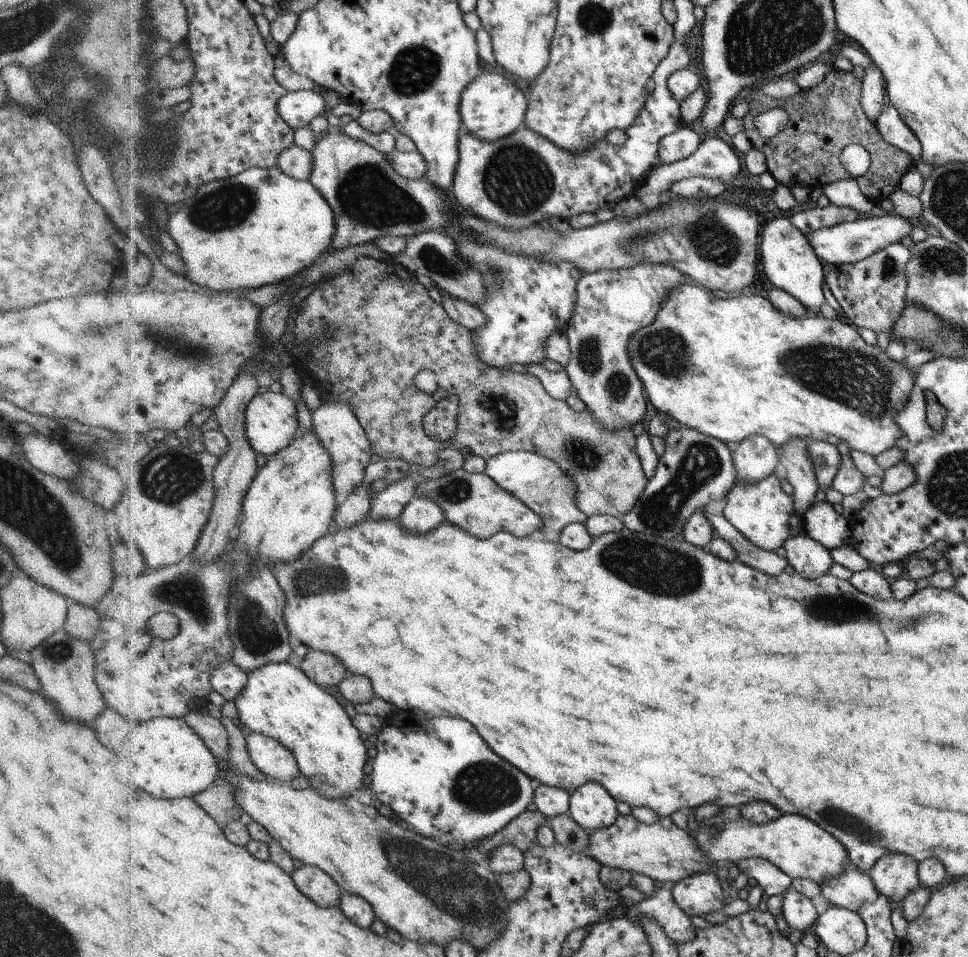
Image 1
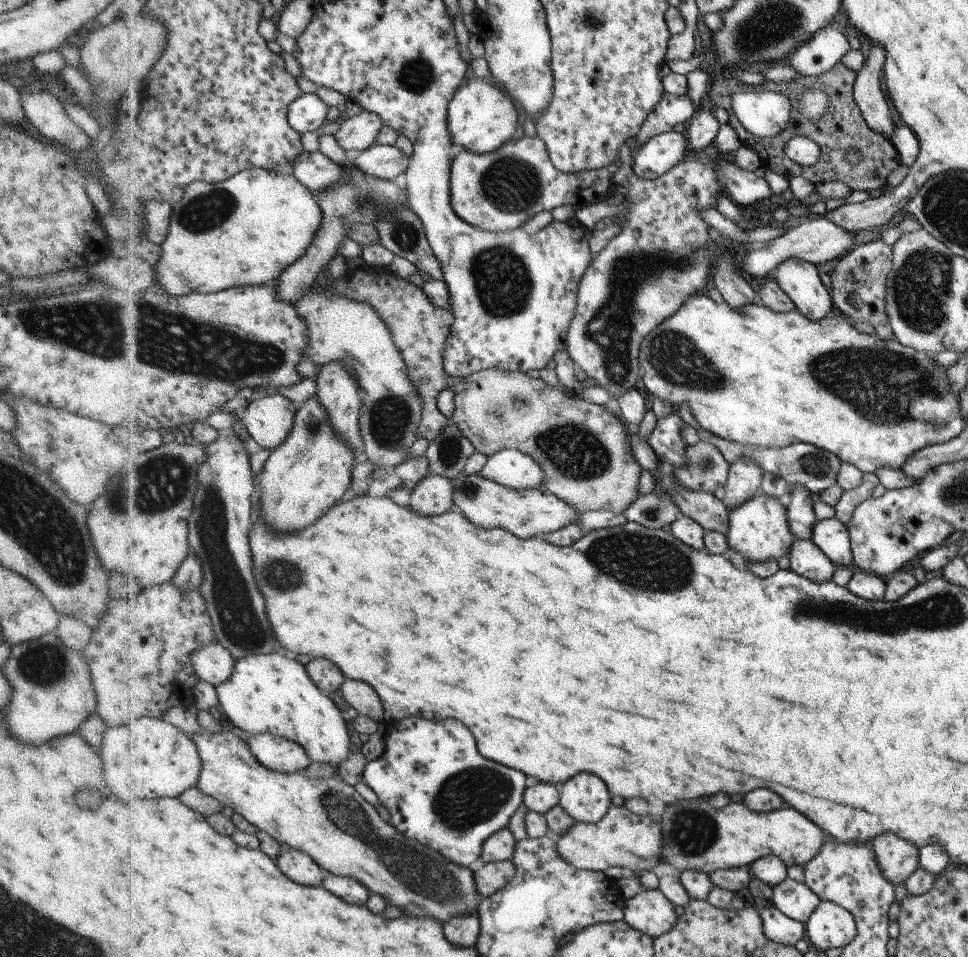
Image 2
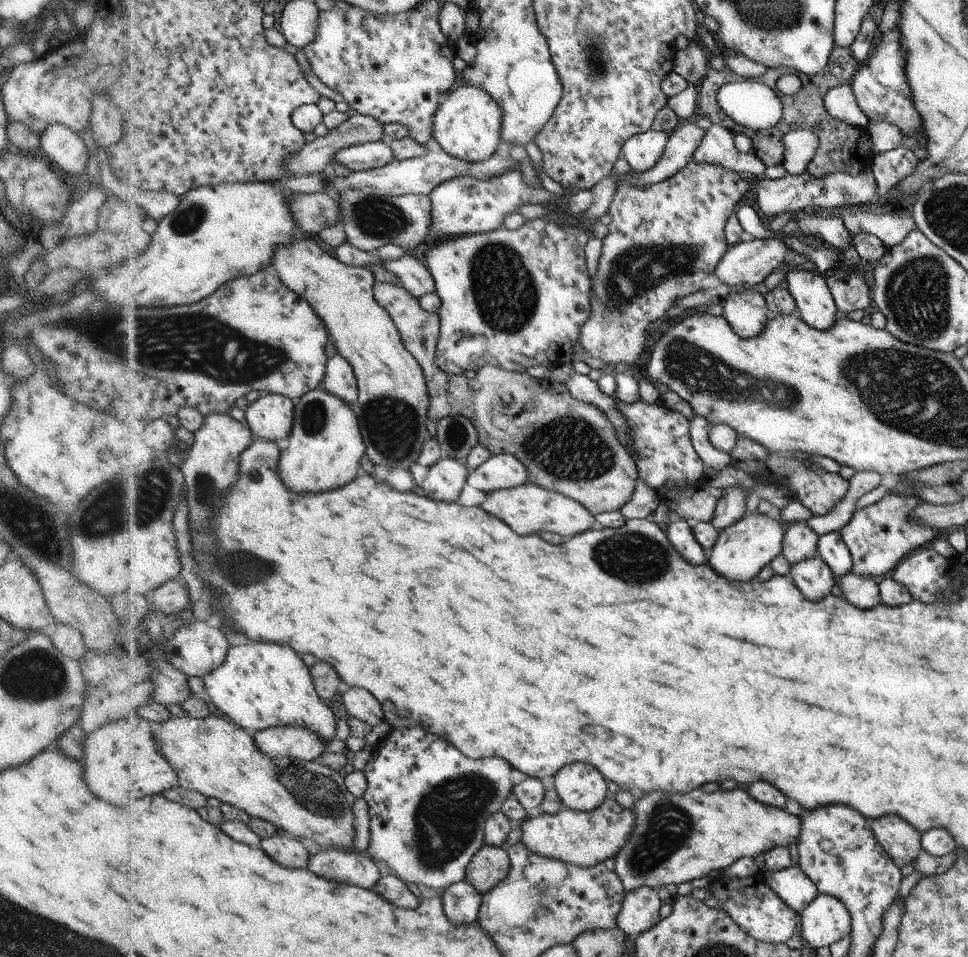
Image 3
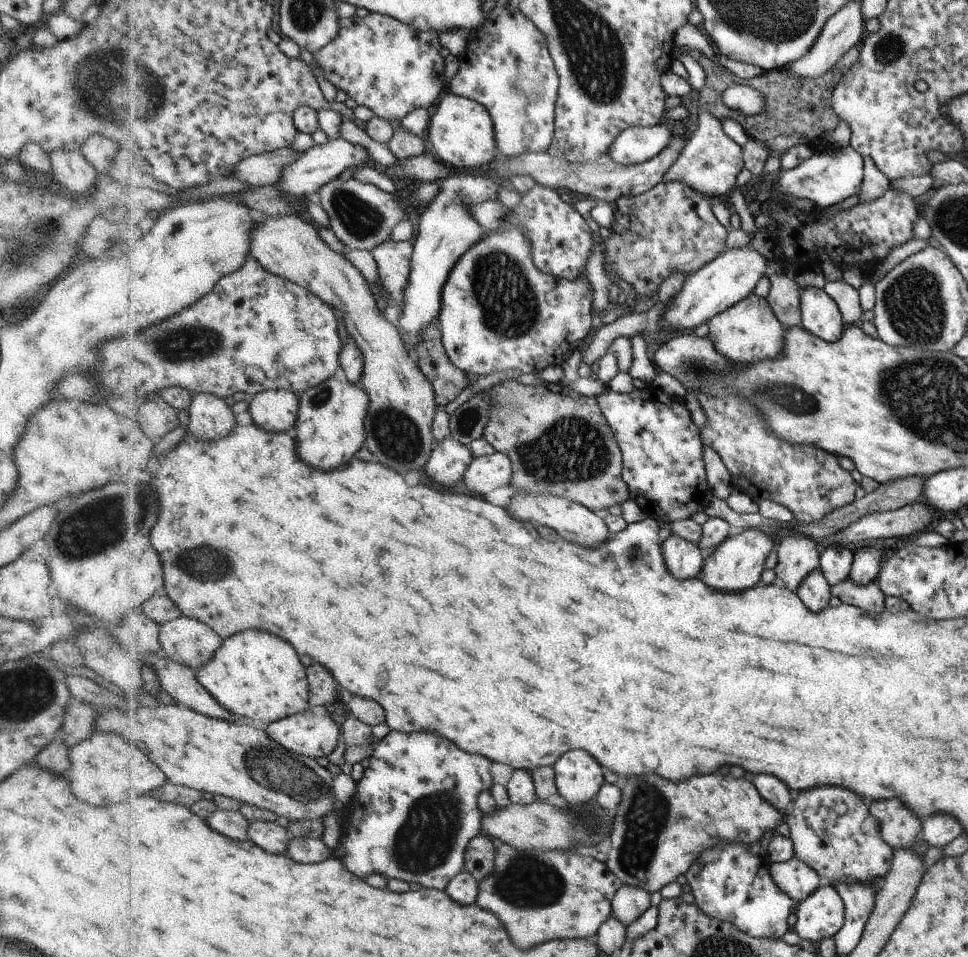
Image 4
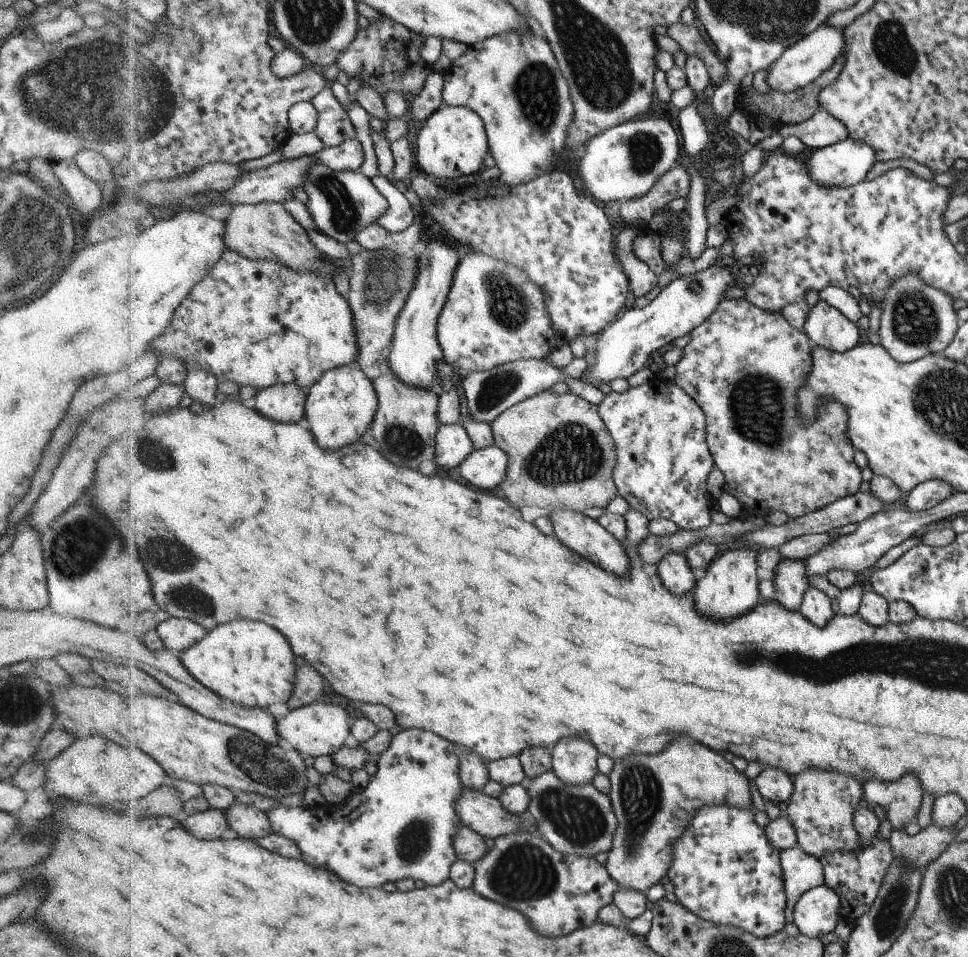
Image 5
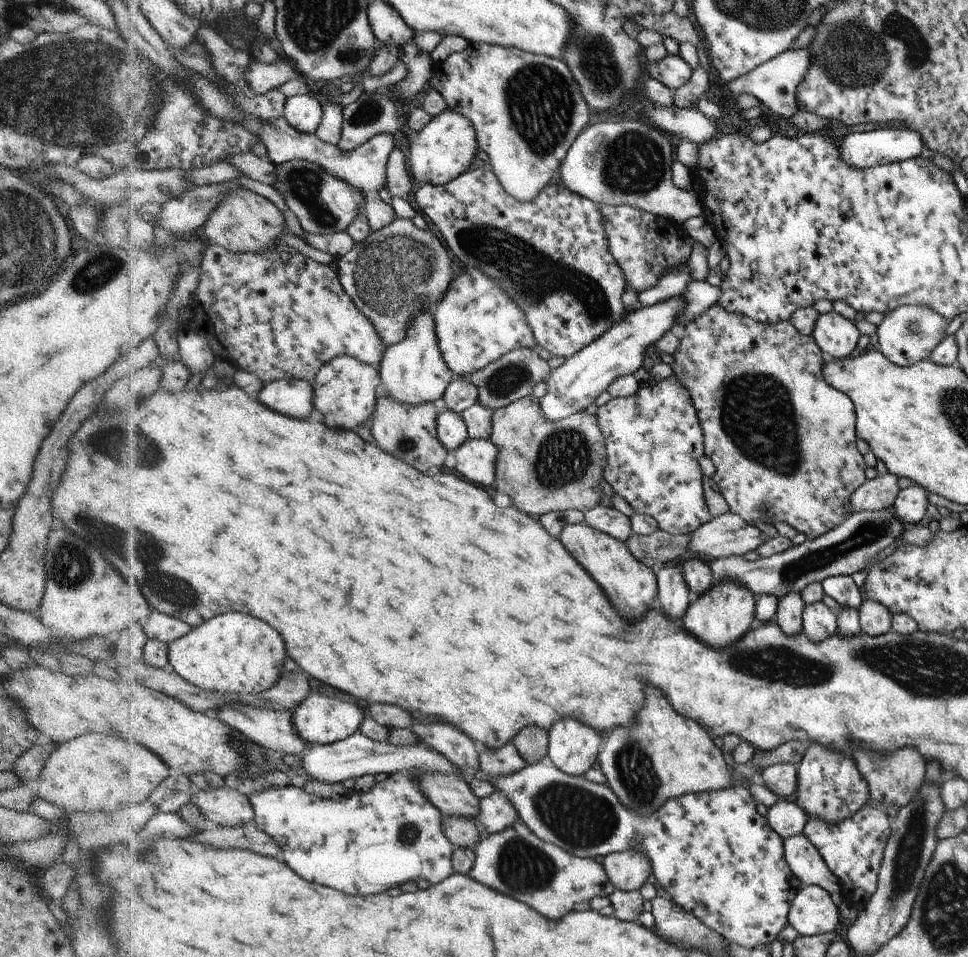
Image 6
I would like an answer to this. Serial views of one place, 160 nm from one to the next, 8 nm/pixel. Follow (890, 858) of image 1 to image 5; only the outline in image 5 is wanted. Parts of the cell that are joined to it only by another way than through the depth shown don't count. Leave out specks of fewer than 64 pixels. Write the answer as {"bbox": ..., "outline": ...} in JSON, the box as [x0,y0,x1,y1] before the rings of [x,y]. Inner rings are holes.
{"bbox":[865,776,922,831],"outline":[[[904,776],[902,780],[888,784],[870,780],[866,782],[865,799],[868,804],[877,804],[886,811],[887,821],[892,831],[902,831],[906,824],[917,818],[922,804],[922,788],[914,776]]]}

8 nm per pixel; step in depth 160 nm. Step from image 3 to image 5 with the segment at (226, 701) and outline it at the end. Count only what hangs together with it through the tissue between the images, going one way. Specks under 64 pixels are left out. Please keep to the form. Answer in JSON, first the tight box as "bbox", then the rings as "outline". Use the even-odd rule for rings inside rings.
{"bbox":[180,620,297,709],"outline":[[[240,620],[220,625],[202,642],[182,652],[180,658],[200,682],[245,707],[267,709],[287,704],[297,687],[296,654],[290,640],[264,622]]]}

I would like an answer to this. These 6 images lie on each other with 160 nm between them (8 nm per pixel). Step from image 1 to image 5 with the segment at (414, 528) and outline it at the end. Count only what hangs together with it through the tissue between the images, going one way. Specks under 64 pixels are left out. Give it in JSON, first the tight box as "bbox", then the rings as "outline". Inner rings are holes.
{"bbox":[434,422,475,470],"outline":[[[460,422],[440,425],[436,436],[436,449],[434,462],[437,464],[437,470],[460,467],[475,450],[473,442]]]}

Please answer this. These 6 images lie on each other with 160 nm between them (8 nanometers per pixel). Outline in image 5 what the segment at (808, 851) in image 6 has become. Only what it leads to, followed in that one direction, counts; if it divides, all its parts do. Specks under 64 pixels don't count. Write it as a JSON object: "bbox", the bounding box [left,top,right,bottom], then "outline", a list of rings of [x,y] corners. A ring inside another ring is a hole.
{"bbox":[780,845,824,921],"outline":[[[798,845],[783,850],[780,854],[784,891],[788,894],[786,921],[794,921],[793,911],[802,894],[817,886],[824,885],[822,863],[812,855],[805,853]]]}

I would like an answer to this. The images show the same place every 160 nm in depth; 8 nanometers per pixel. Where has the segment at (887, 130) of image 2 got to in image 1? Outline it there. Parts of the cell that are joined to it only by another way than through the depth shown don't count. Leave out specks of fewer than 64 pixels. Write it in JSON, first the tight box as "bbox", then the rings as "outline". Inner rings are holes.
{"bbox":[861,64,886,122],"outline":[[[872,64],[865,70],[864,78],[861,80],[861,104],[874,122],[885,107],[884,96],[886,89],[883,74]]]}

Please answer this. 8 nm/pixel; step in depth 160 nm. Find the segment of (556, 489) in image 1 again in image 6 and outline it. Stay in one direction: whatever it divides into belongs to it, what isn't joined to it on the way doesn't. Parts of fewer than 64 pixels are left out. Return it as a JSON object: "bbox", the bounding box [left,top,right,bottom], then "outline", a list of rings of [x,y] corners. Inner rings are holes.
{"bbox":[455,439,499,486],"outline":[[[470,439],[455,451],[456,472],[474,480],[478,486],[490,486],[496,482],[496,462],[499,450],[493,441]]]}

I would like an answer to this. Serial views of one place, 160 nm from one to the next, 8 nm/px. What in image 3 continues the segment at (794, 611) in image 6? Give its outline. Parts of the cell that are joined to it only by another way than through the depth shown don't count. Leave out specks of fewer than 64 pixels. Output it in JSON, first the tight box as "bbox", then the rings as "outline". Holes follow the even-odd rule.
{"bbox":[782,520,819,565],"outline":[[[805,520],[794,521],[786,530],[782,554],[793,565],[817,555],[819,534]]]}

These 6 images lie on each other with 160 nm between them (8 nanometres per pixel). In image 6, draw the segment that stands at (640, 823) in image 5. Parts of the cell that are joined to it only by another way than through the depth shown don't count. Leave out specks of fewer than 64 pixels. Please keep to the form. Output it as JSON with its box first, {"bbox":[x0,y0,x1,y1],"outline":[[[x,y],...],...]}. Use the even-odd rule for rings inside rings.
{"bbox":[599,688,735,891],"outline":[[[646,688],[646,704],[638,712],[638,726],[616,728],[606,734],[599,763],[607,784],[624,806],[644,817],[667,800],[690,793],[707,793],[734,786],[735,776],[708,732],[676,714],[658,688]],[[626,849],[606,855],[602,863],[616,890],[638,891],[650,874],[653,863],[640,849]]]}

